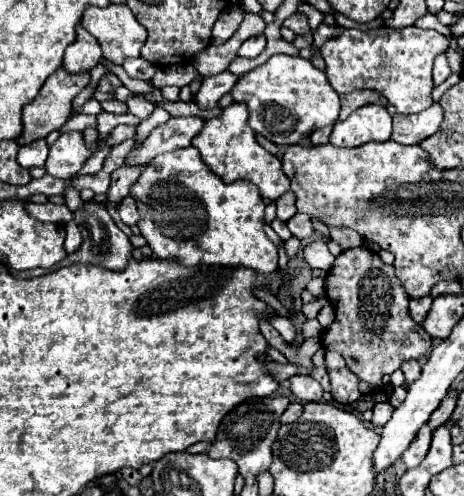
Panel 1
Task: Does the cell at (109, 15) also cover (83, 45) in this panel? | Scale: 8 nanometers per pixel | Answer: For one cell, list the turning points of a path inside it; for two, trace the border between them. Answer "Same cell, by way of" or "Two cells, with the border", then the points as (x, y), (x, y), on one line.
Two cells, with the border (81, 21), (81, 25), (98, 41), (103, 57)

